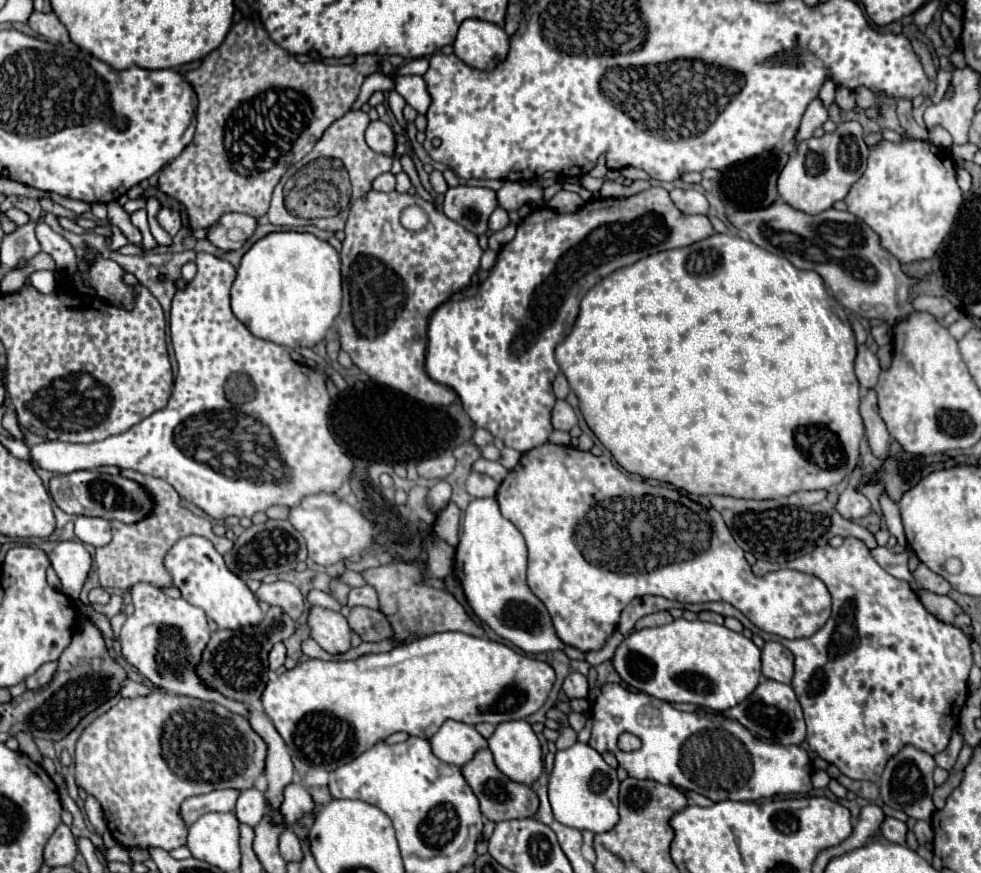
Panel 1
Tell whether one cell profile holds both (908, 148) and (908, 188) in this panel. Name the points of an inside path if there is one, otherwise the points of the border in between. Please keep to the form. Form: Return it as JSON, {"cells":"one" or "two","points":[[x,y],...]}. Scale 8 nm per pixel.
{"cells":"one","points":[[911,168]]}

